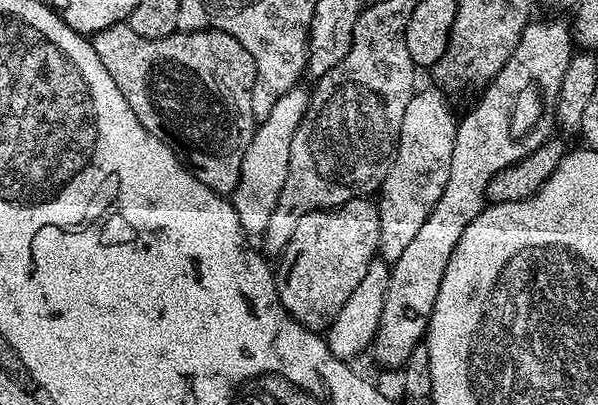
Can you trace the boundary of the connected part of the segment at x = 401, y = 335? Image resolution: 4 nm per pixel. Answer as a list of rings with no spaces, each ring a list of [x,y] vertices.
[[[542,19],[532,21],[524,29],[512,57],[508,57],[508,65],[496,73],[496,77],[485,84],[478,104],[465,116],[459,118],[456,129],[456,141],[452,145],[452,169],[448,172],[448,185],[444,185],[444,193],[440,201],[428,213],[428,221],[412,237],[412,242],[405,247],[404,253],[390,267],[390,280],[387,292],[384,293],[383,308],[380,312],[378,328],[372,344],[374,359],[382,367],[405,367],[408,357],[412,357],[412,349],[423,342],[426,326],[432,317],[432,309],[436,305],[436,293],[440,293],[440,281],[444,281],[444,269],[448,269],[448,257],[456,249],[456,241],[460,241],[460,233],[487,206],[486,190],[488,185],[500,173],[500,169],[508,169],[516,161],[528,157],[540,145],[551,138],[555,130],[554,102],[560,93],[560,81],[564,81],[564,73],[568,70],[568,61],[575,54],[576,44],[572,38],[572,27],[562,19]]]

